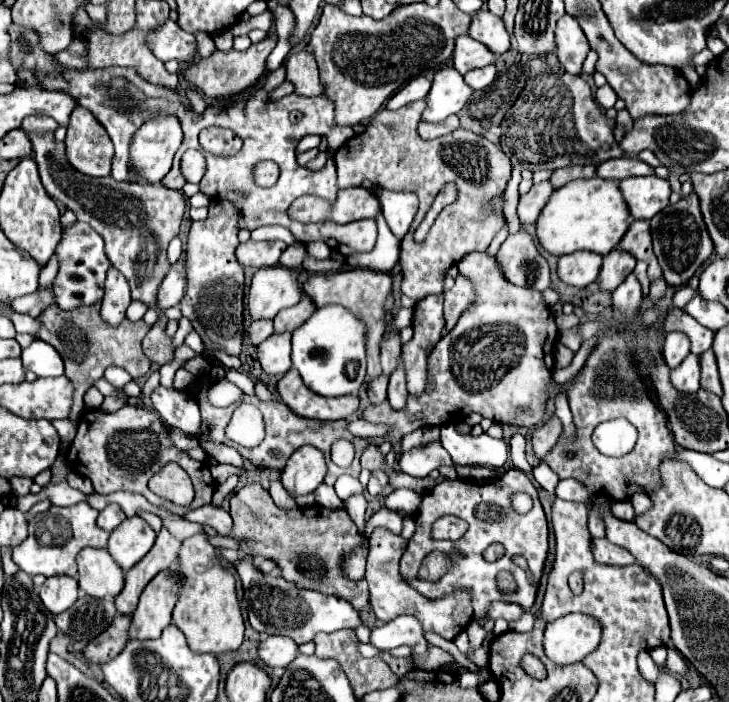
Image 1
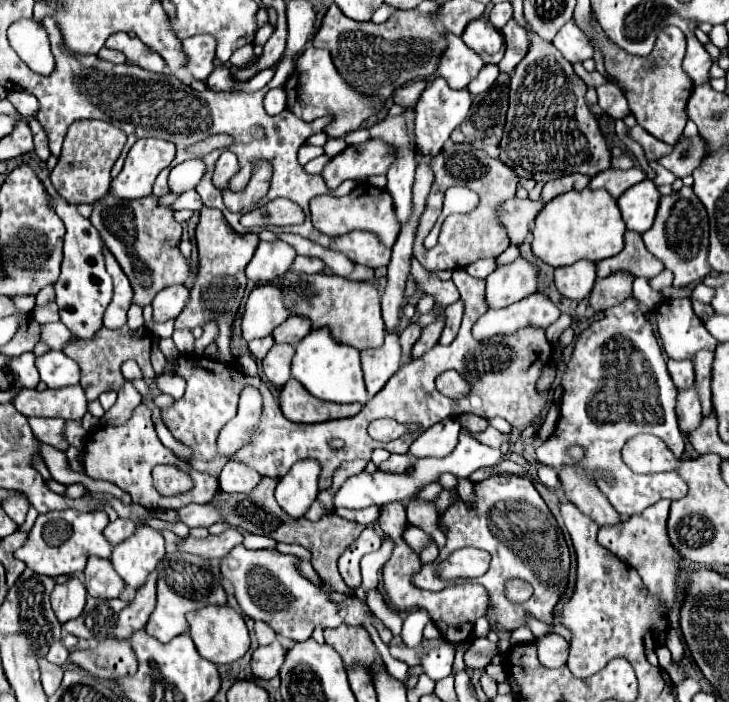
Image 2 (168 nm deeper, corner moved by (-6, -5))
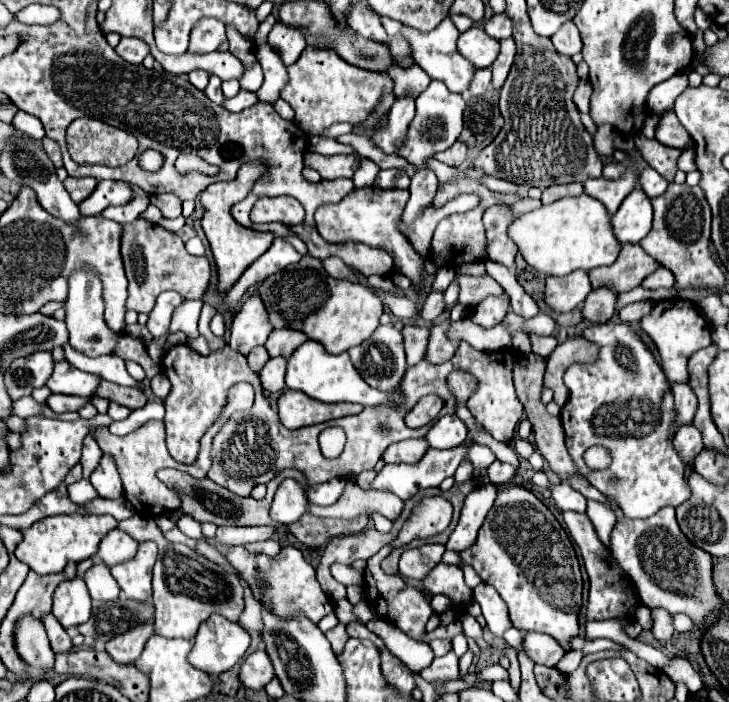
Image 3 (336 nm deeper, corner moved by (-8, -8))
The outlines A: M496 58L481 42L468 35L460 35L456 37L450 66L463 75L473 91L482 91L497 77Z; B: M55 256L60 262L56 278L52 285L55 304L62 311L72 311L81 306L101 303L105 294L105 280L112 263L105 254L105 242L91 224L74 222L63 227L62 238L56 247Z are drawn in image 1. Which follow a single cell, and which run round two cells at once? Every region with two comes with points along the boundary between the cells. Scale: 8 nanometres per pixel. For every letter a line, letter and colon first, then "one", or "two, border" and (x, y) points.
A: two, border (494, 64), (489, 63), (479, 68), (476, 67), (463, 75)
B: one

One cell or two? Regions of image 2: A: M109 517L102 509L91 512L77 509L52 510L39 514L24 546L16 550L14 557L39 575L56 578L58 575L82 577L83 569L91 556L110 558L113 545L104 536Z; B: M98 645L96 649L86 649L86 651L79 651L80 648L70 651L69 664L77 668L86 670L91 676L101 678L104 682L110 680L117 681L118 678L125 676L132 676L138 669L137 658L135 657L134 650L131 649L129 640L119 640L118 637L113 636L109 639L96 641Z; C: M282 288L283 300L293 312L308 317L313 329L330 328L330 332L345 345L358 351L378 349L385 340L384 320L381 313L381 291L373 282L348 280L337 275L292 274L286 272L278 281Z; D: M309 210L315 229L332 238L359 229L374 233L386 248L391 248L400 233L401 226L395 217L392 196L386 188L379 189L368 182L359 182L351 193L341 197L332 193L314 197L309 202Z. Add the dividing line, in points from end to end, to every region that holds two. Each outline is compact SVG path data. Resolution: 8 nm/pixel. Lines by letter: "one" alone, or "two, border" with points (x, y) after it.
A: one
B: one
C: one
D: one

